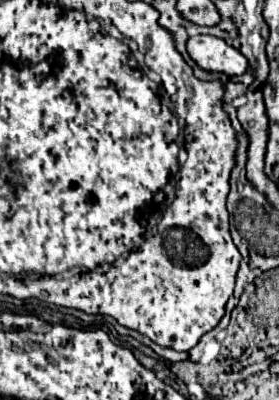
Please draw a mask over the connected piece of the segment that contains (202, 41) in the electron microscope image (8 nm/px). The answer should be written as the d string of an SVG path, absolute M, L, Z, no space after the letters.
M194 35L186 41L188 55L208 73L226 73L228 77L242 75L248 69L246 57L222 39L212 35Z

